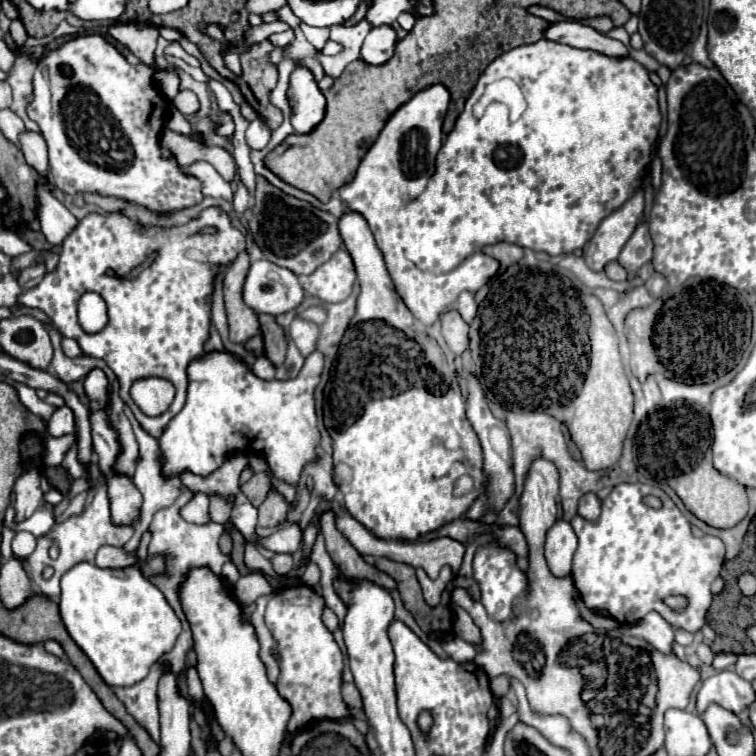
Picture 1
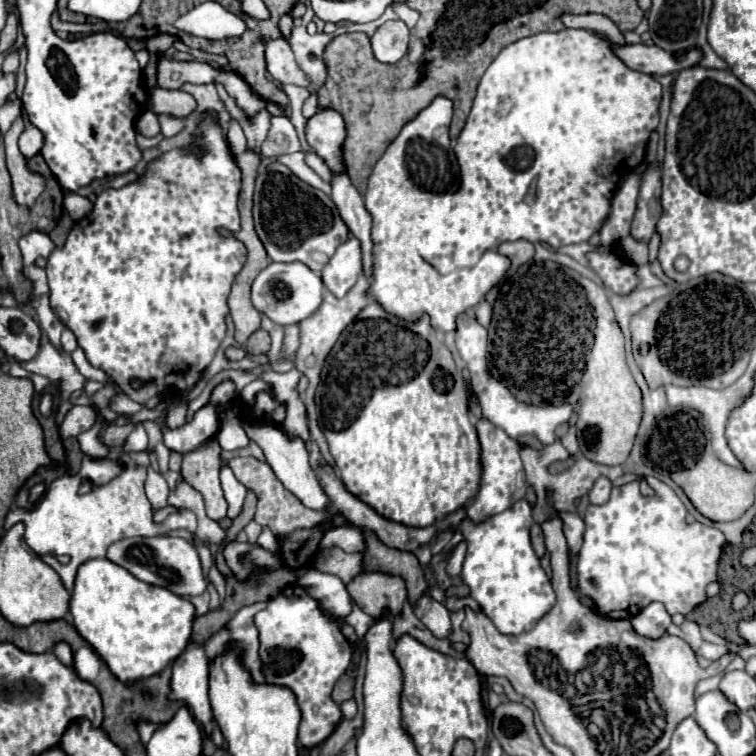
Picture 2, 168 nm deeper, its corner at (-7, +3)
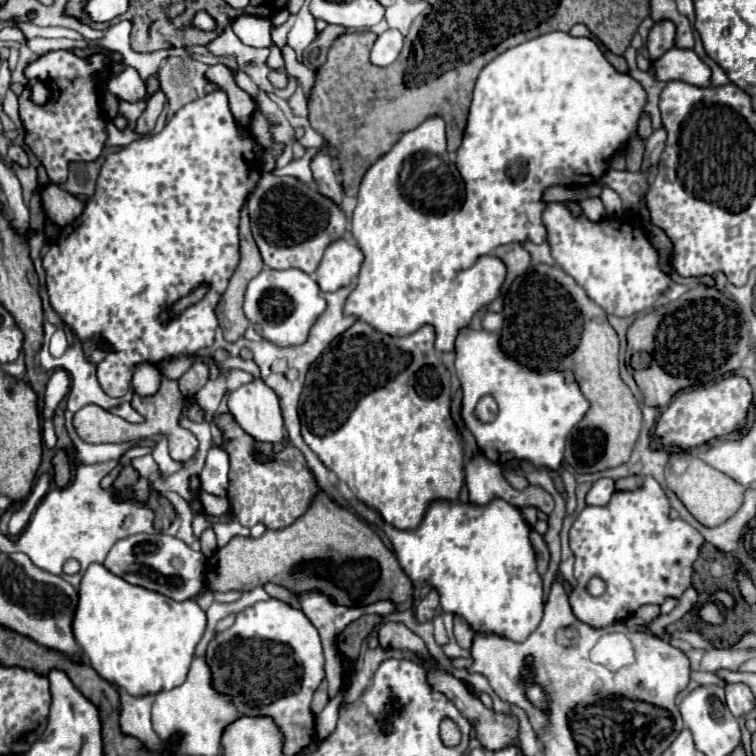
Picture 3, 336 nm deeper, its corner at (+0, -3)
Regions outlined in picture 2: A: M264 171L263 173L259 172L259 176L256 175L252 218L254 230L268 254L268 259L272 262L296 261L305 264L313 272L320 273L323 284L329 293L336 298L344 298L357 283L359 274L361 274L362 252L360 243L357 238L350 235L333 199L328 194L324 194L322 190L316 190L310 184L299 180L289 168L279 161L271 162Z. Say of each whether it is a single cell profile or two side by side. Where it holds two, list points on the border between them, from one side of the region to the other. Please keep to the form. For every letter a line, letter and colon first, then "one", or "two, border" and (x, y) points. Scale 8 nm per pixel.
A: two, border (350, 235), (336, 248), (320, 273)

